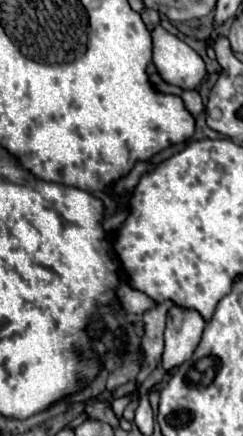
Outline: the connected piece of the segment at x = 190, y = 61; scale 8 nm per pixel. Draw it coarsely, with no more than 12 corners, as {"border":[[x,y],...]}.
{"border":[[162,25],[152,29],[158,75],[198,89],[202,57]]}

